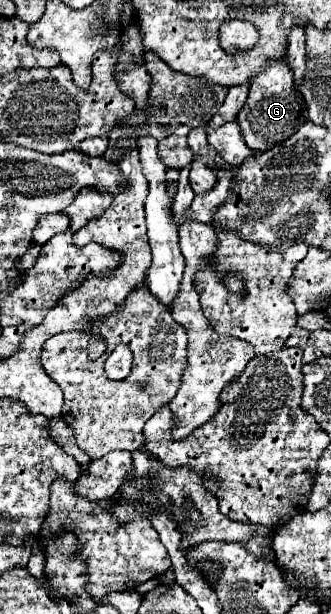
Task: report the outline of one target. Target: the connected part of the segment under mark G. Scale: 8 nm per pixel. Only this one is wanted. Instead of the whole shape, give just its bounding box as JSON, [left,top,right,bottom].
[238,61,302,151]

